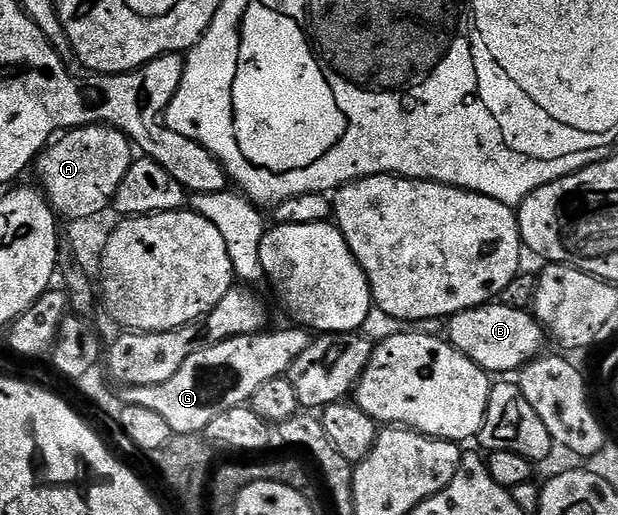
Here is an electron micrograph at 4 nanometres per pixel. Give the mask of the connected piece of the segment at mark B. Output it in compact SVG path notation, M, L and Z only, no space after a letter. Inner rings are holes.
M500 303L480 305L448 318L449 344L455 346L467 359L490 375L513 375L542 356L541 349L547 342L547 334L532 312ZM513 373L513 374L509 374Z

